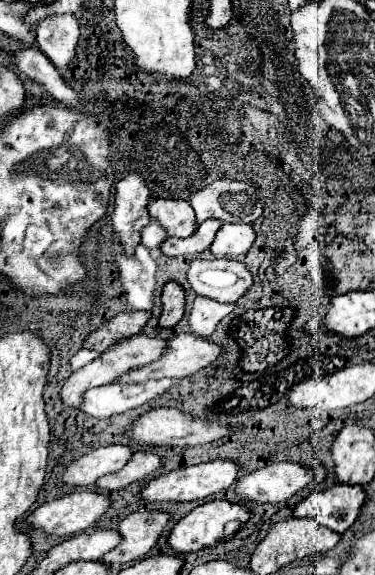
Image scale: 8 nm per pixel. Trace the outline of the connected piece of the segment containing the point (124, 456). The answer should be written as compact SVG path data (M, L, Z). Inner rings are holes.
M107 445L107 447L99 447L93 449L91 453L83 455L81 459L77 459L75 463L71 463L67 467L67 471L63 473L63 481L71 487L93 487L95 481L103 475L109 475L117 469L121 469L123 465L127 465L127 461L133 457L135 447L133 445Z

